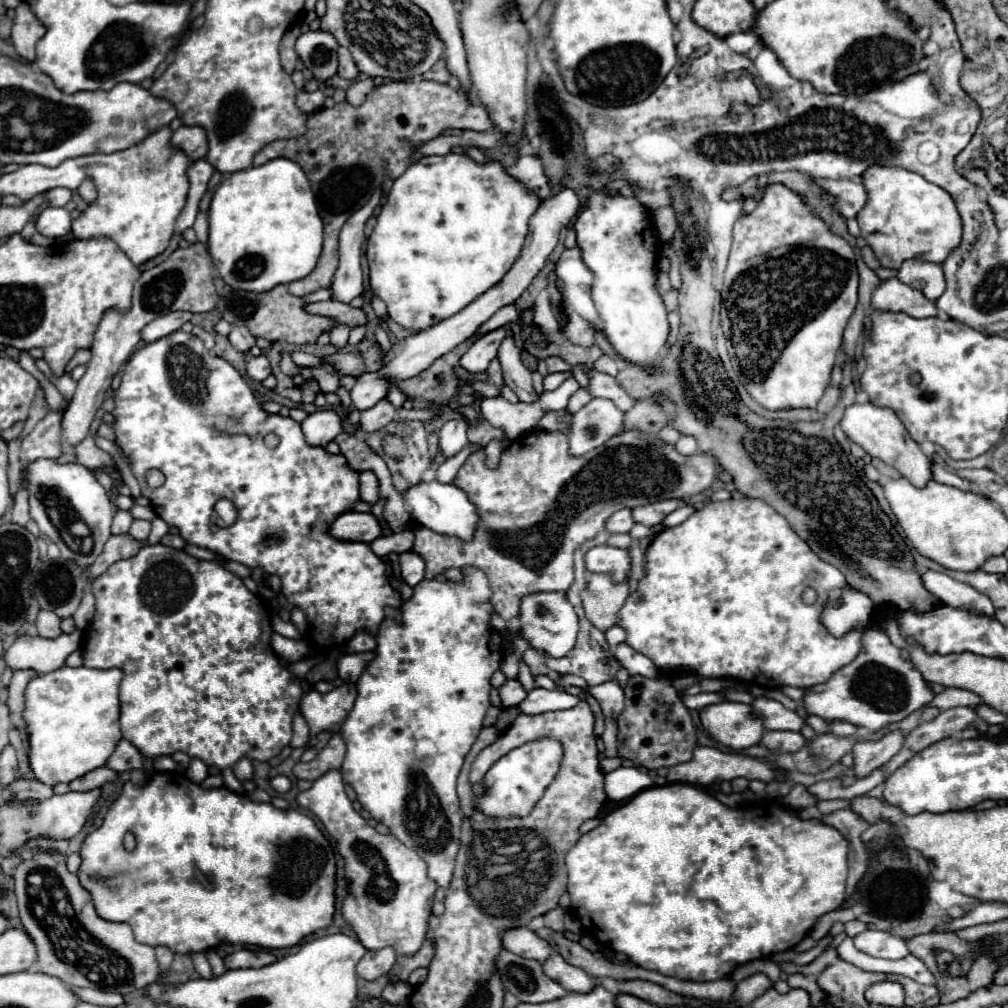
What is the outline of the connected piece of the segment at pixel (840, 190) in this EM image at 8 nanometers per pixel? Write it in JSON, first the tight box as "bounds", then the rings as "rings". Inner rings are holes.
{"bounds":[812,178,864,218],"rings":[[[812,178],[812,182],[834,198],[832,206],[844,218],[856,218],[856,214],[860,212],[860,206],[864,206],[864,186],[860,178],[854,178],[854,180]]]}

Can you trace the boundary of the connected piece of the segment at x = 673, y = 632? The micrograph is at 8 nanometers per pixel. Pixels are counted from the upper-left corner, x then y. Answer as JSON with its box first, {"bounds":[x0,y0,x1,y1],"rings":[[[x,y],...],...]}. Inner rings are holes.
{"bounds":[616,496,864,690],"rings":[[[746,496],[740,500],[708,502],[686,522],[664,528],[650,542],[642,572],[644,576],[636,592],[644,602],[636,604],[636,596],[628,596],[624,606],[616,612],[616,618],[618,626],[626,632],[626,644],[648,656],[662,674],[698,674],[704,678],[734,678],[740,682],[756,680],[756,684],[768,688],[796,686],[806,690],[826,682],[832,670],[838,670],[844,662],[852,662],[862,650],[864,628],[852,628],[836,638],[820,622],[824,606],[838,604],[848,586],[844,574],[816,558],[788,522],[760,498]],[[810,572],[816,572],[816,576],[808,578]],[[806,586],[812,586],[818,594],[816,602],[810,606],[802,602],[802,590]]]}

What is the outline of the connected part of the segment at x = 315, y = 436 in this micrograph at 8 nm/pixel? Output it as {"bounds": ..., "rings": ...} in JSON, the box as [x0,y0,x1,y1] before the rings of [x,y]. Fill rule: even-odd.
{"bounds":[300,410,342,446],"rings":[[[318,410],[304,418],[300,426],[310,446],[326,446],[342,432],[342,414],[336,410]]]}

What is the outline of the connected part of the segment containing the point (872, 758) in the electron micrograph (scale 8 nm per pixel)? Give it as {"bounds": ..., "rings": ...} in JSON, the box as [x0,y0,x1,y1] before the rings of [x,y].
{"bounds":[852,730,904,778],"rings":[[[894,730],[876,742],[856,742],[852,746],[854,754],[854,774],[856,778],[864,778],[872,774],[872,770],[886,764],[904,744],[904,734]]]}

